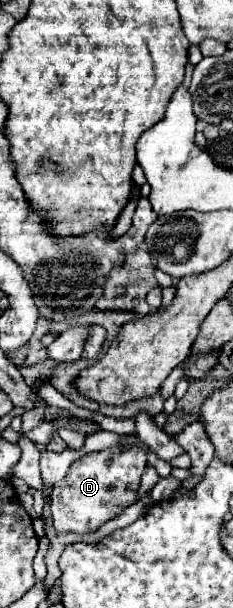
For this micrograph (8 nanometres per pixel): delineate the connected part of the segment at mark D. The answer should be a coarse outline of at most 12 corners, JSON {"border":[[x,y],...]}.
{"border":[[146,452],[76,460],[54,486],[58,532],[98,530],[136,500]]}

